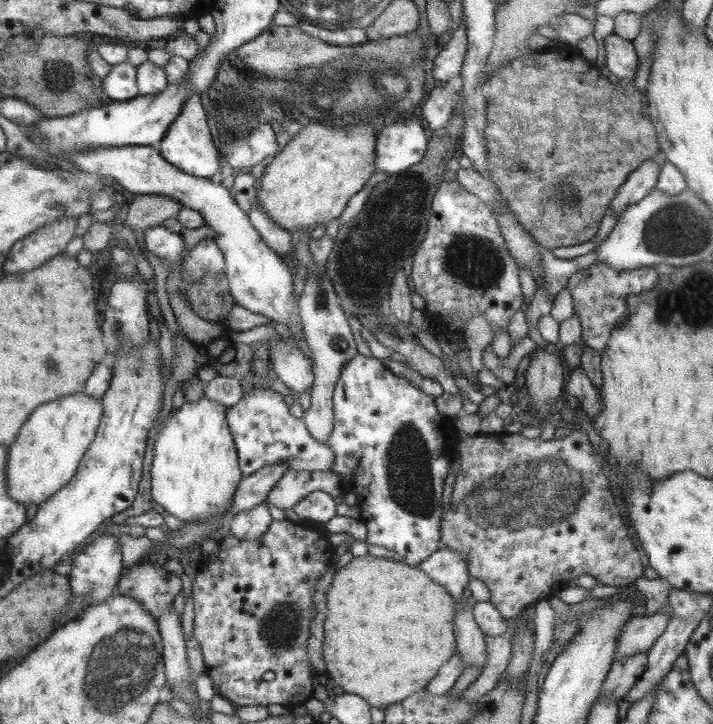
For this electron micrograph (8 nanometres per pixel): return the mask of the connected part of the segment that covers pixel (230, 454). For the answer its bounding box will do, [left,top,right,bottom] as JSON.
[151,396,242,524]

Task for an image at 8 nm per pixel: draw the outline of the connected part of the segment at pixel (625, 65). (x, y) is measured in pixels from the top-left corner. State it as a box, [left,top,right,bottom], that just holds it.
[603,33,637,83]

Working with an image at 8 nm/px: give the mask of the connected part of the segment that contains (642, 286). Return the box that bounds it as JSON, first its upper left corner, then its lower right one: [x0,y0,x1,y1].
[565,263,658,354]

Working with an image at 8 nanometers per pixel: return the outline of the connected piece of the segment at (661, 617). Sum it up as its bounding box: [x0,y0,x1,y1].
[614,609,669,660]

